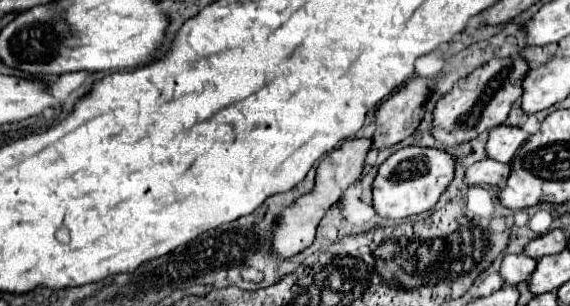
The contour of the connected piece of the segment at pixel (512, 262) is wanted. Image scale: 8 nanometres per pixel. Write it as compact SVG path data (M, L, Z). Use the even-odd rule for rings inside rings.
M506 254L502 260L500 276L504 280L504 286L516 286L530 278L530 274L536 270L538 260L526 256L526 254Z

